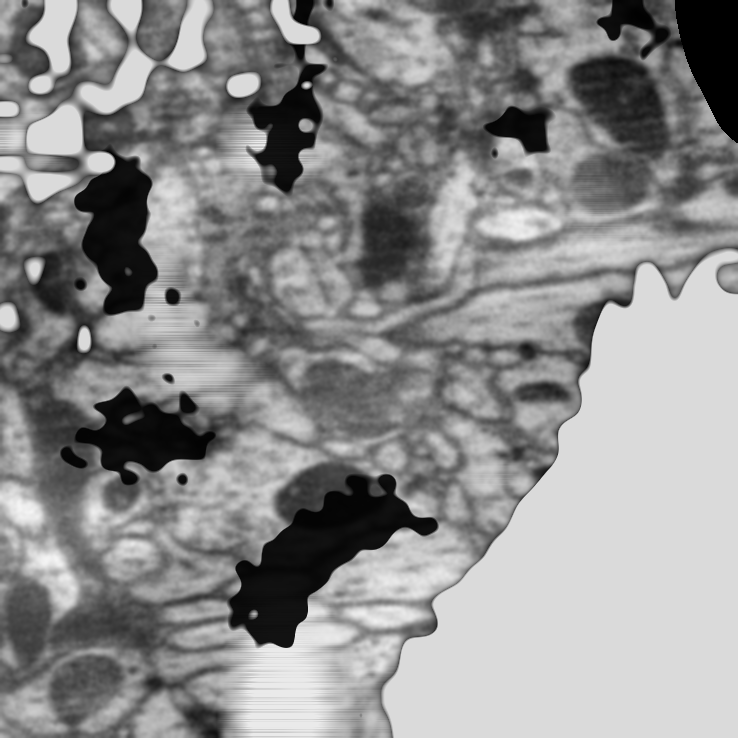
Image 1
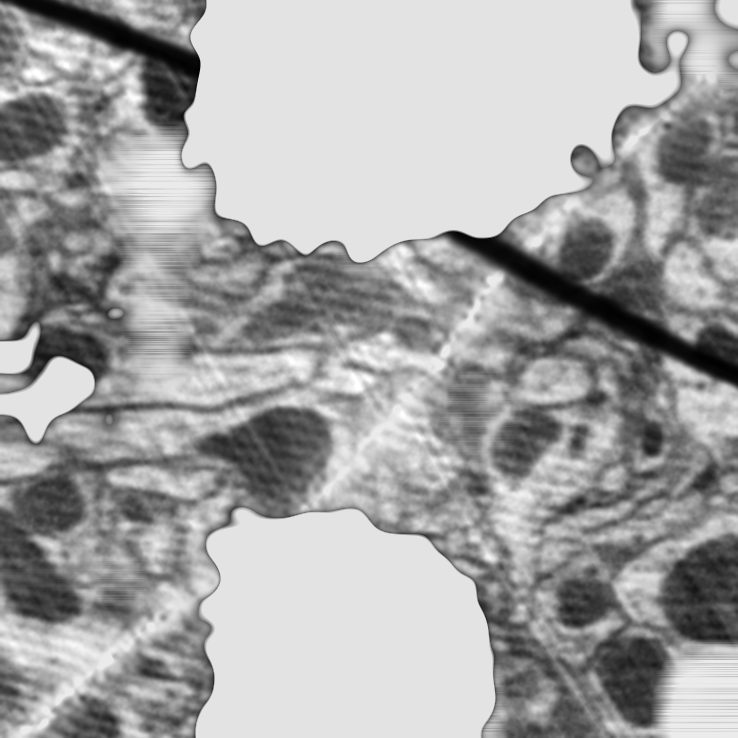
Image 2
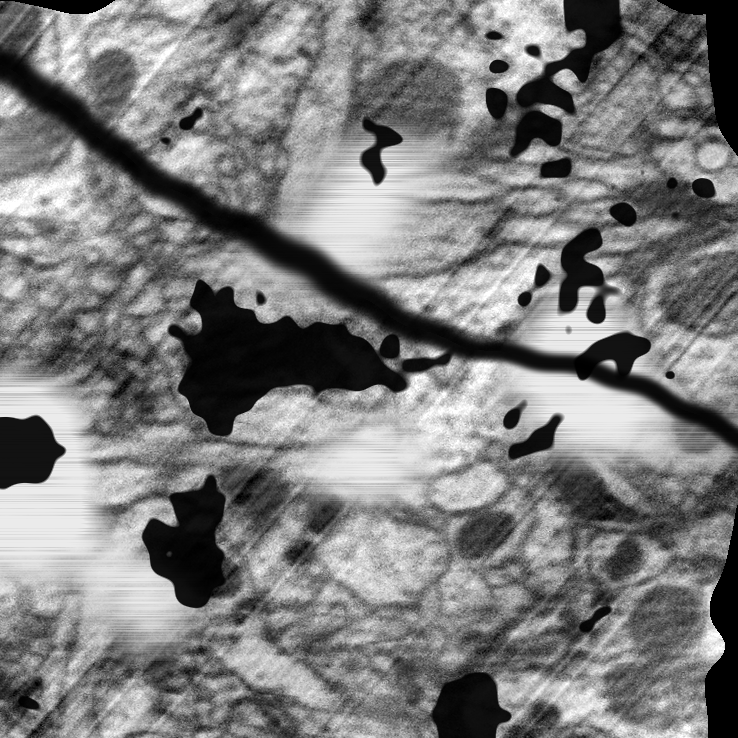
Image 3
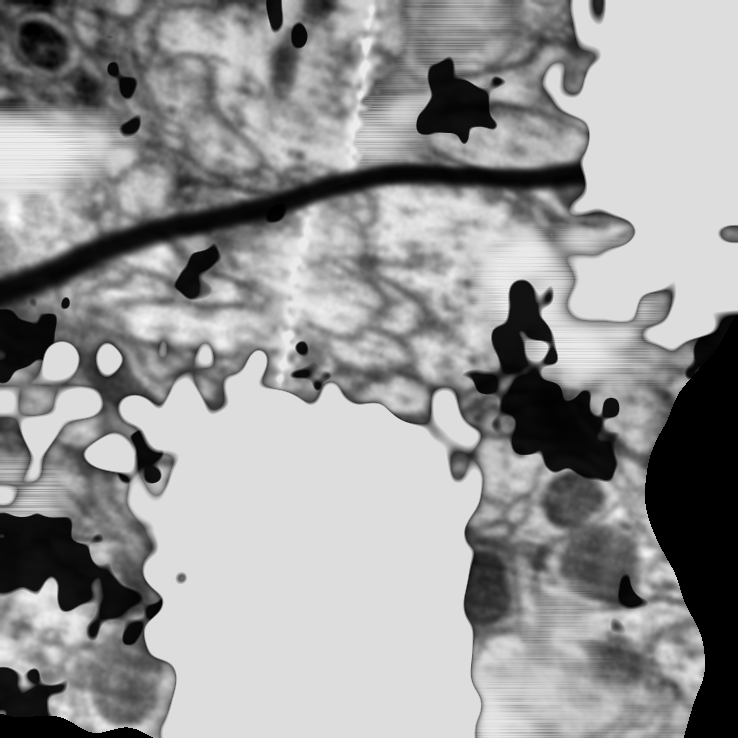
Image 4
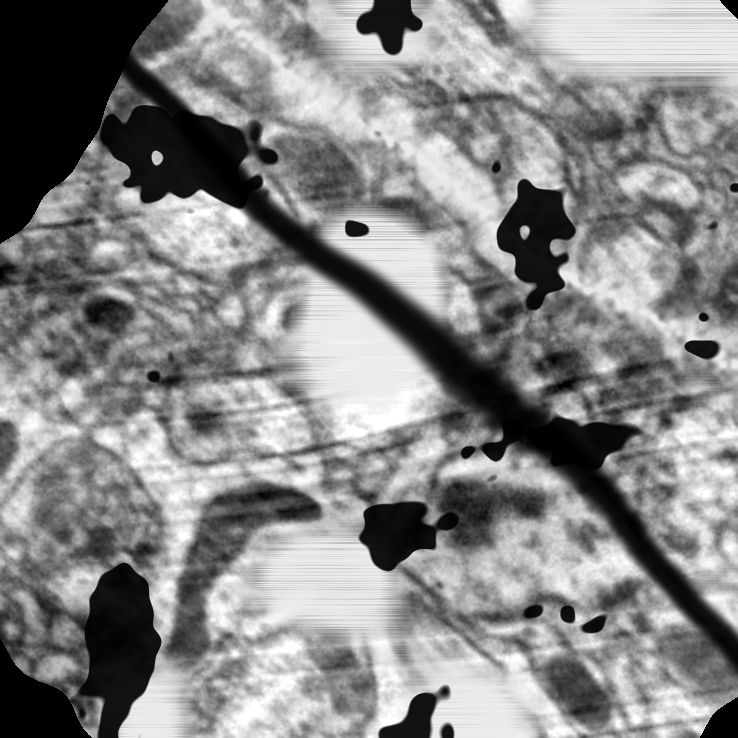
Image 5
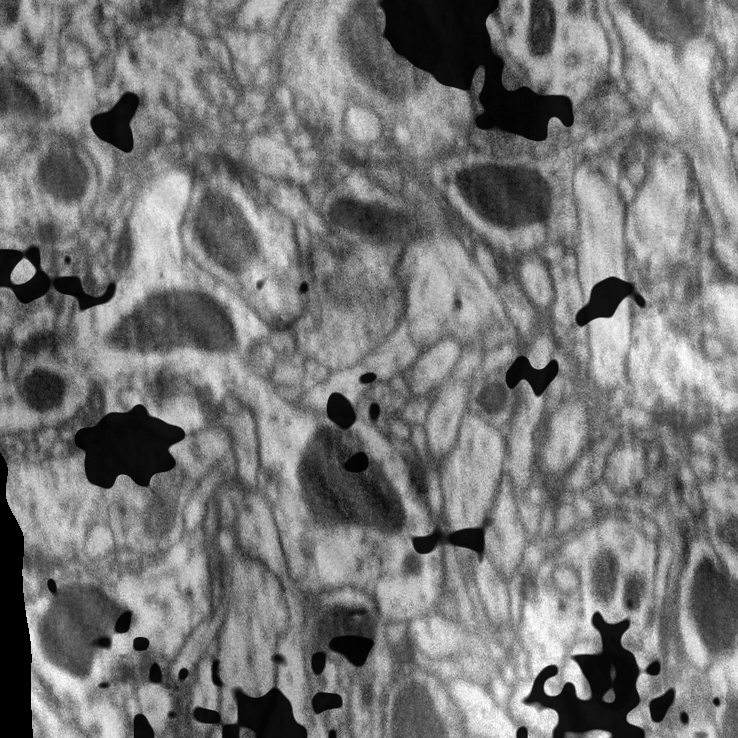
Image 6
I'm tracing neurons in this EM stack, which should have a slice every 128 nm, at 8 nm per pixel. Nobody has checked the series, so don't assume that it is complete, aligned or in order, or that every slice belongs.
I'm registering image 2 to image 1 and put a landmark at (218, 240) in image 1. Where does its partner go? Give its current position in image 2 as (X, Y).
(474, 459)

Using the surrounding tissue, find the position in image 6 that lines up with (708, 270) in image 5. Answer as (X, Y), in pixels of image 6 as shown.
(722, 419)

